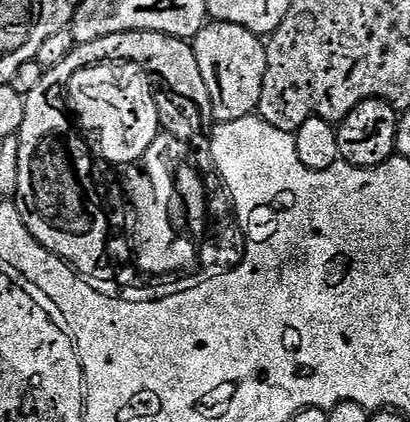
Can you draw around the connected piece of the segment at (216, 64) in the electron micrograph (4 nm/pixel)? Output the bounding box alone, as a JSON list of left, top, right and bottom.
[191,21,267,123]

